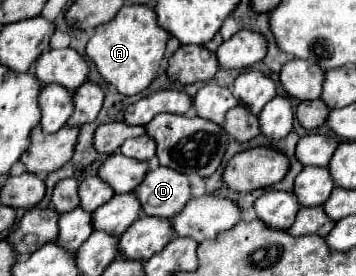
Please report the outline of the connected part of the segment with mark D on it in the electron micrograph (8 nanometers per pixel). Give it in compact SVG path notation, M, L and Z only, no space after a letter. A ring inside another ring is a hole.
M159 165L143 177L133 195L139 199L145 215L171 219L191 199L191 187L185 175Z

